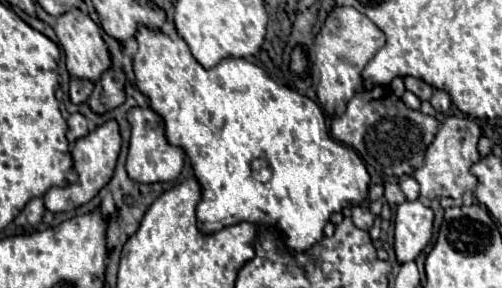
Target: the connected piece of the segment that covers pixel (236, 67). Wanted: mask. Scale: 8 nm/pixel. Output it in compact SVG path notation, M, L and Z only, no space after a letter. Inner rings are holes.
M138 27L136 41L136 87L150 99L150 107L162 115L168 143L186 151L202 185L202 199L196 207L200 231L212 233L240 221L256 225L264 221L278 229L288 249L304 251L322 239L322 229L334 211L356 207L366 201L370 187L366 165L354 149L330 137L326 117L312 99L274 83L258 65L250 63L248 59L226 57L214 69L204 69L192 57L184 39L172 39L170 35L152 27ZM258 157L264 157L270 163L272 179L268 183L260 183L252 177L250 163Z

